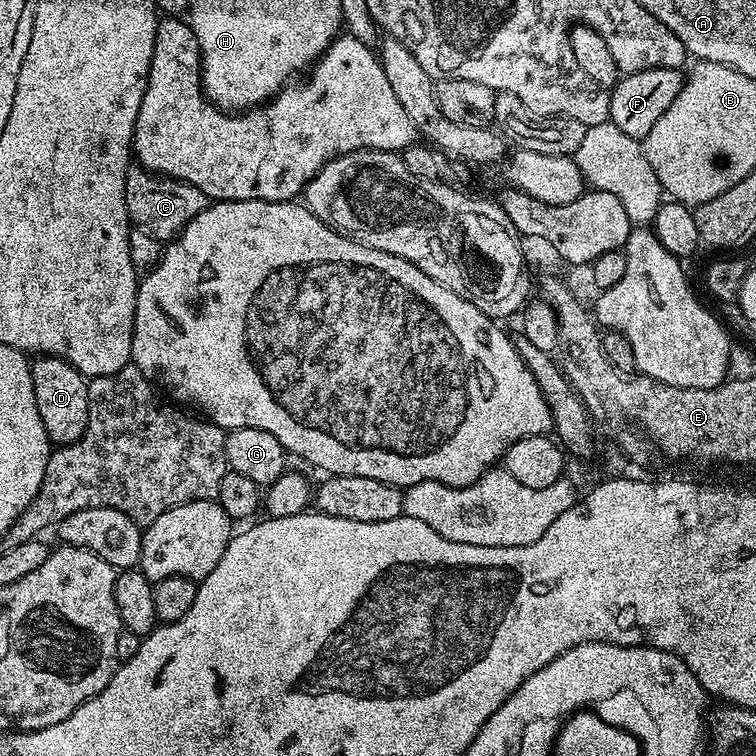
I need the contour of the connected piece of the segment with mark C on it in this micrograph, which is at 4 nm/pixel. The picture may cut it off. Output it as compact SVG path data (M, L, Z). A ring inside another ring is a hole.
M132 166L128 169L126 182L126 210L128 219L135 227L146 230L161 242L171 242L180 235L180 231L202 210L209 206L209 198L189 184L180 180L169 180L159 174L150 174L145 168Z

